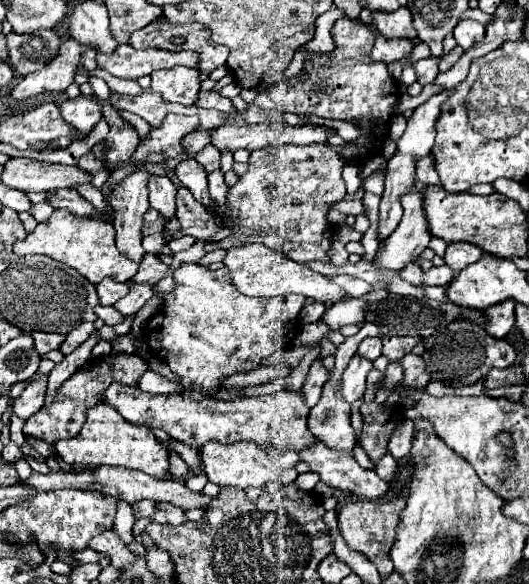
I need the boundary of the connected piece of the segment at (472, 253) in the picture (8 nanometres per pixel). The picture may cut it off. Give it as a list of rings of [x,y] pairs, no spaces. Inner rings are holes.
[[[450,243],[444,255],[446,265],[450,265],[454,271],[462,271],[466,265],[476,263],[482,257],[480,247],[472,243]]]

